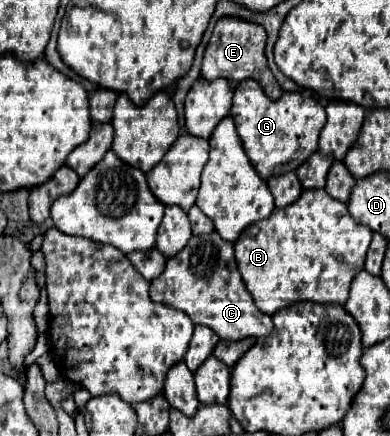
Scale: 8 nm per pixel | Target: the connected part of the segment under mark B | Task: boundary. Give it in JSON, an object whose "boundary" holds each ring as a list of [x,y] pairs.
{"boundary":[[[312,189],[304,191],[296,203],[282,209],[274,209],[274,213],[268,219],[262,219],[260,223],[248,227],[234,245],[236,265],[250,297],[254,299],[256,307],[266,315],[274,315],[282,307],[300,301],[344,305],[350,293],[352,279],[364,269],[370,239],[372,231],[356,223],[352,215],[348,215],[344,203],[332,199],[324,189]]]}

